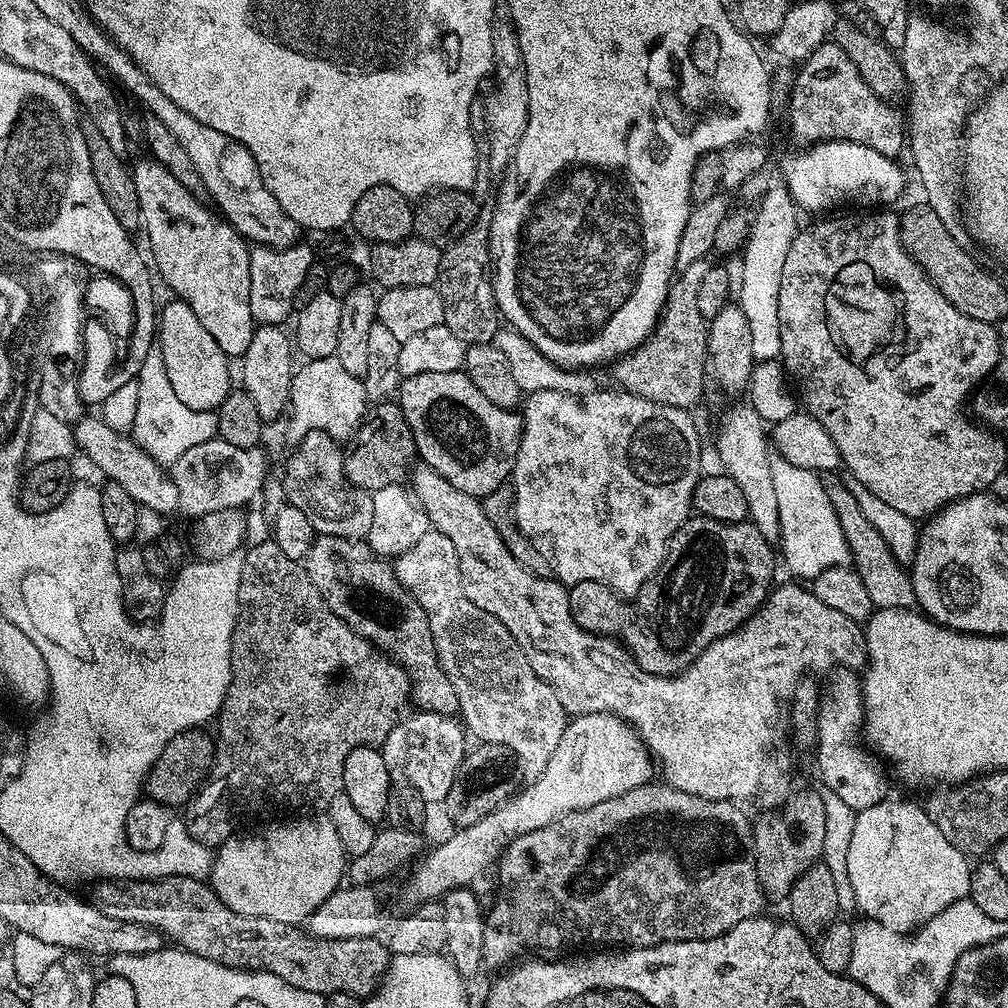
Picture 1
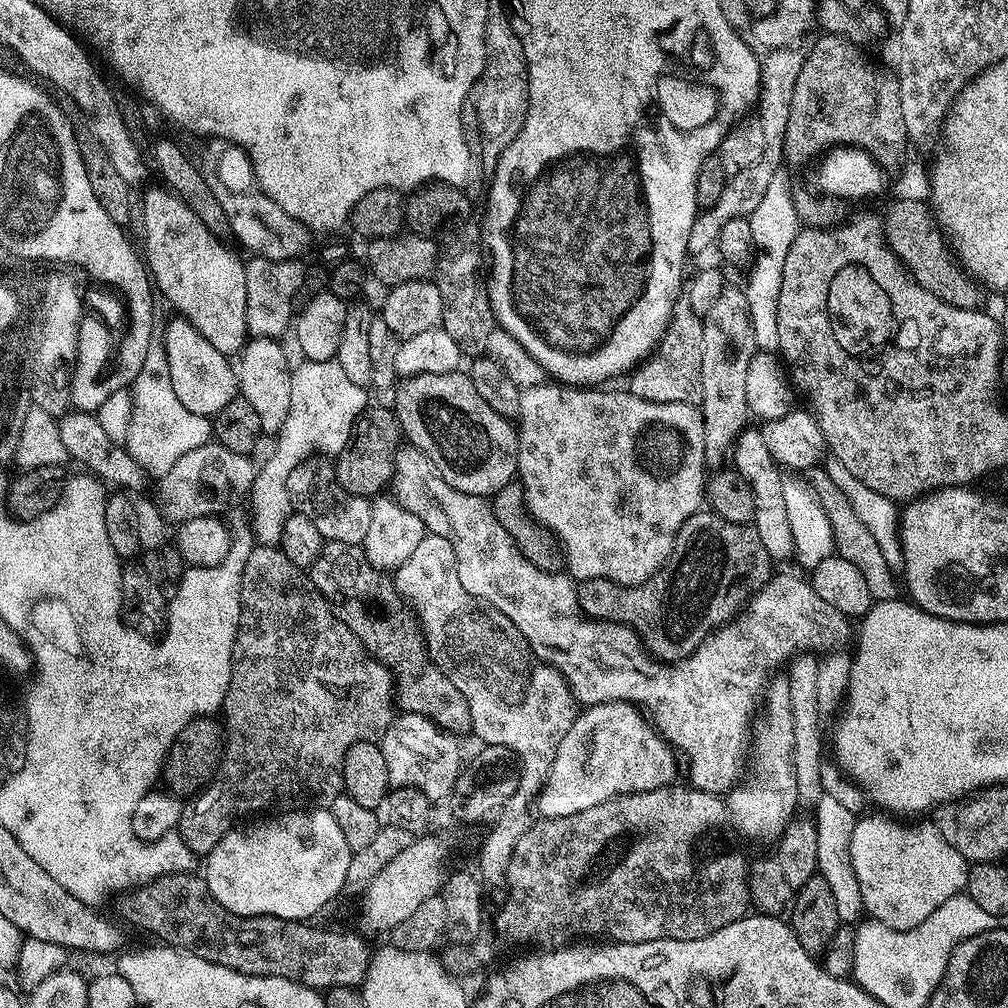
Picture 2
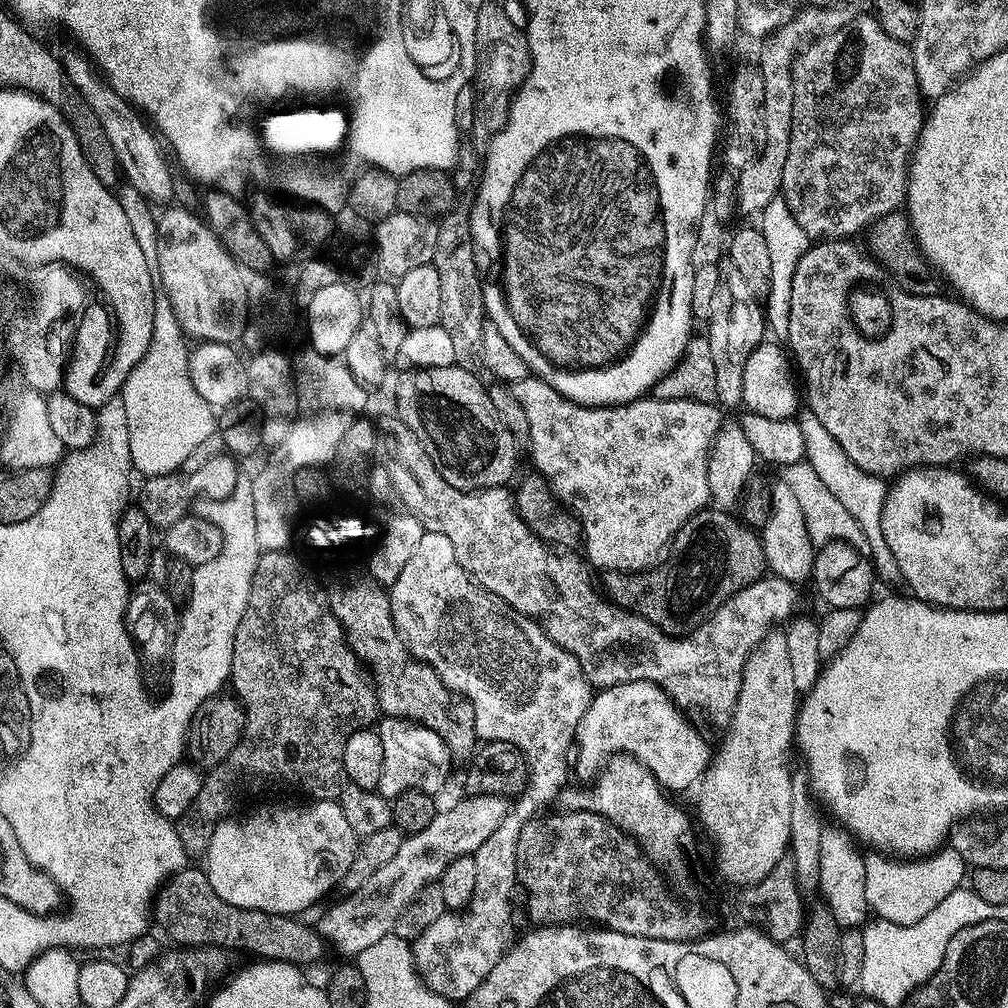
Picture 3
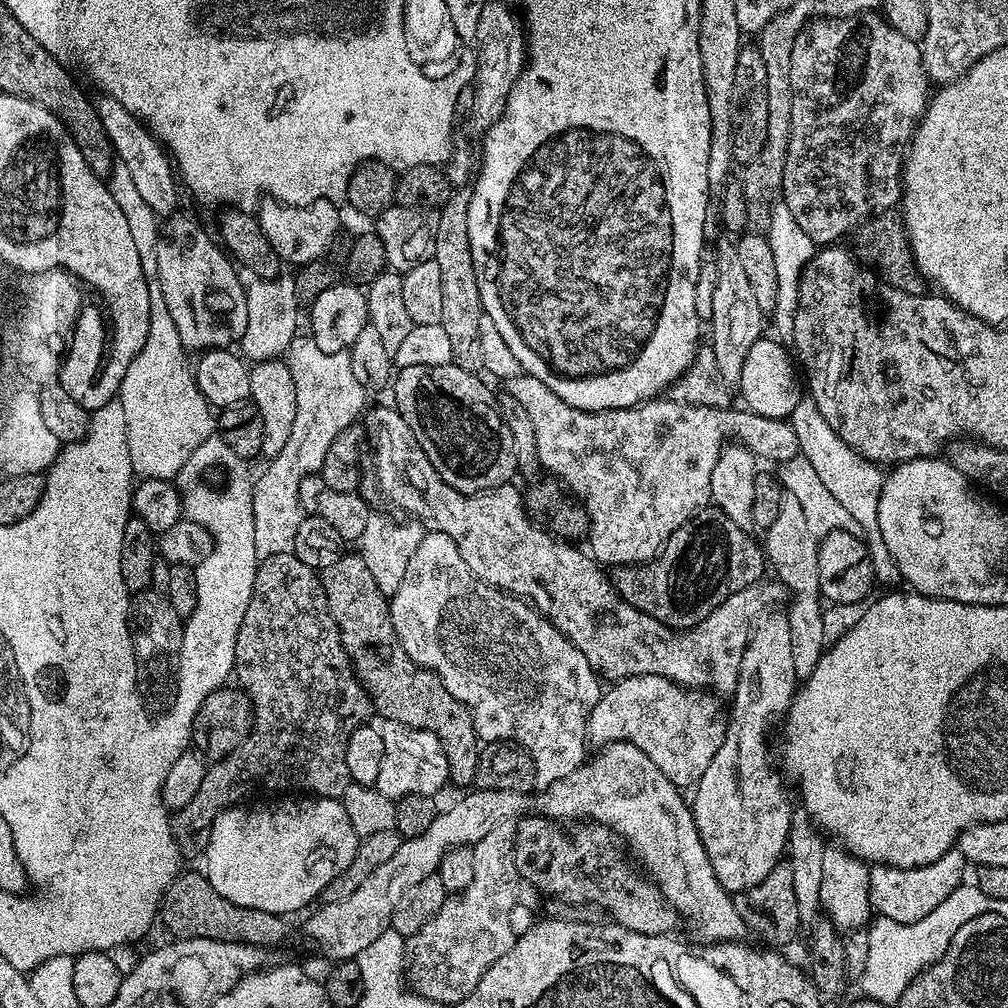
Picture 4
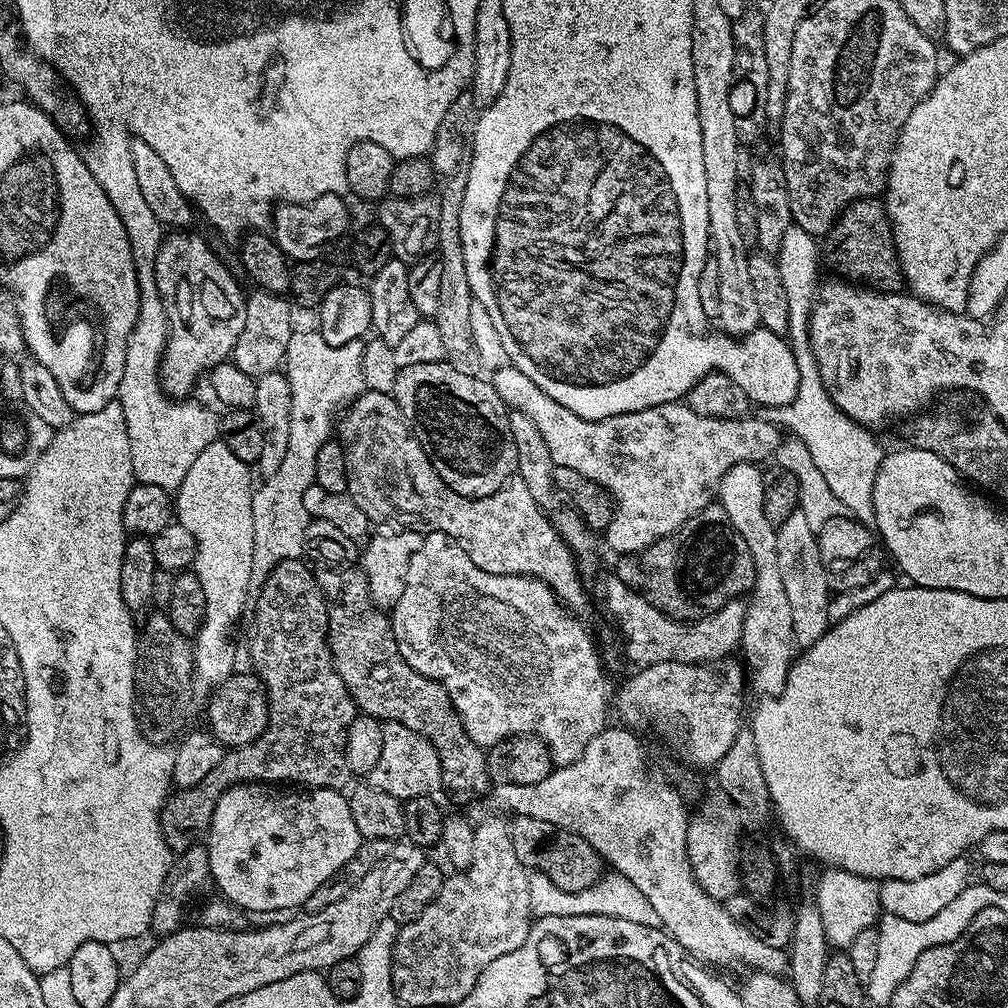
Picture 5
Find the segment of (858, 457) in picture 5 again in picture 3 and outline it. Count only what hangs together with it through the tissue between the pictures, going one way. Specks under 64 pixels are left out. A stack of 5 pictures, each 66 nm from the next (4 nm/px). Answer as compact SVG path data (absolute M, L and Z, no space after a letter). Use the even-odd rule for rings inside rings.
M806 420L801 423L801 428L803 437L806 438L805 459L817 471L818 478L830 487L830 492L834 494L838 502L841 502L842 506L854 515L855 521L866 534L868 552L877 581L879 583L881 581L888 590L901 589L905 585L902 570L899 569L898 562L886 544L885 534L882 532L882 516L888 489L885 481L879 476L868 475L860 467L854 466L849 456L842 450L842 446L833 440L833 436L821 423Z

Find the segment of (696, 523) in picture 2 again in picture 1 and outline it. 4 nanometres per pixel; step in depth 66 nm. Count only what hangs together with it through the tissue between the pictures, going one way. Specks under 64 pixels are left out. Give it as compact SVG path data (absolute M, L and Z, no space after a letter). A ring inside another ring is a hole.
M696 514L672 535L662 566L640 587L631 602L618 598L602 582L578 582L571 585L568 588L568 601L572 617L578 622L578 626L597 634L624 632L623 643L635 656L642 670L652 676L675 676L677 672L690 667L713 640L728 636L756 613L756 609L767 600L773 587L772 571L776 564L778 568L778 556L773 545L751 522L723 524L717 520L709 520L703 514Z

